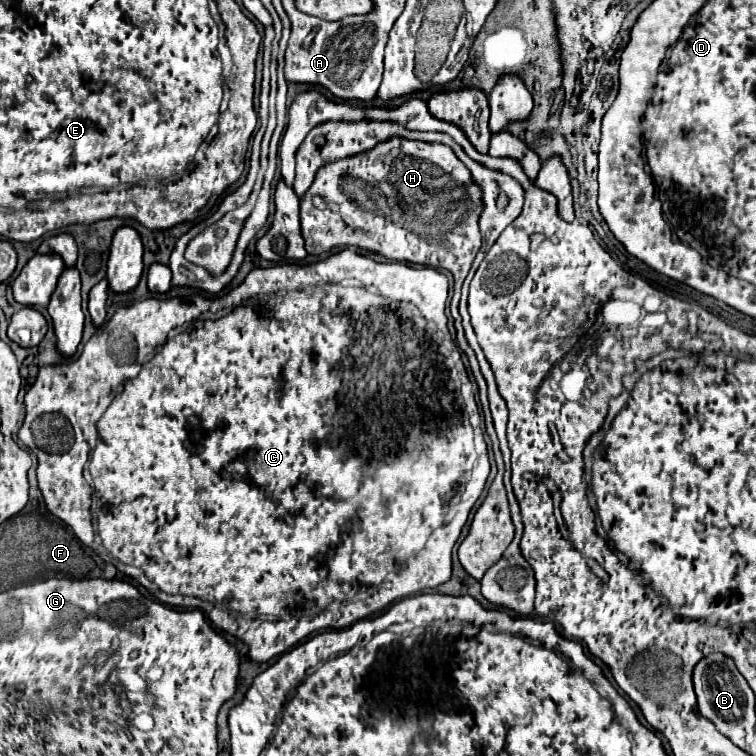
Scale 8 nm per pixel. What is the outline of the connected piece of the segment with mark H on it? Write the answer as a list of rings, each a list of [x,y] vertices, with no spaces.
[[[391,138],[377,144],[373,150],[325,164],[317,172],[311,188],[313,196],[307,192],[301,202],[301,232],[305,238],[305,250],[309,254],[319,256],[333,248],[359,246],[379,252],[387,260],[445,268],[453,274],[455,294],[459,296],[461,284],[481,248],[477,220],[483,210],[483,200],[479,186],[471,180],[469,170],[449,146]]]

